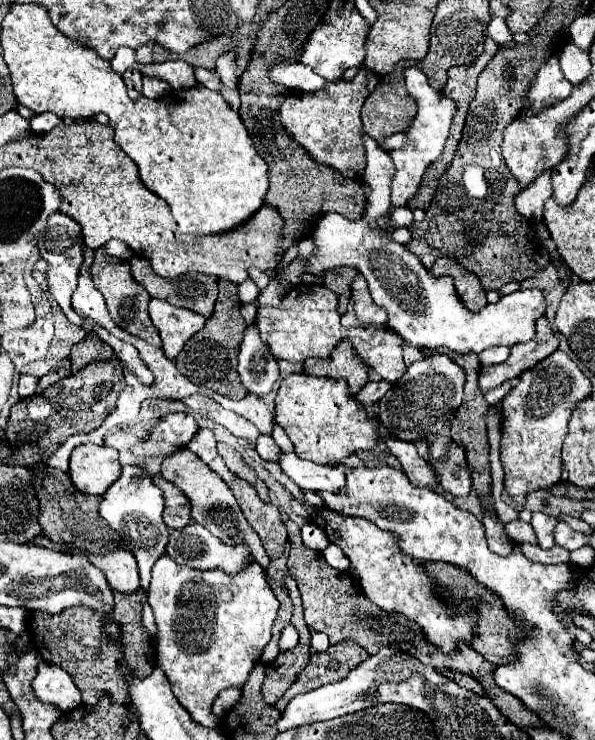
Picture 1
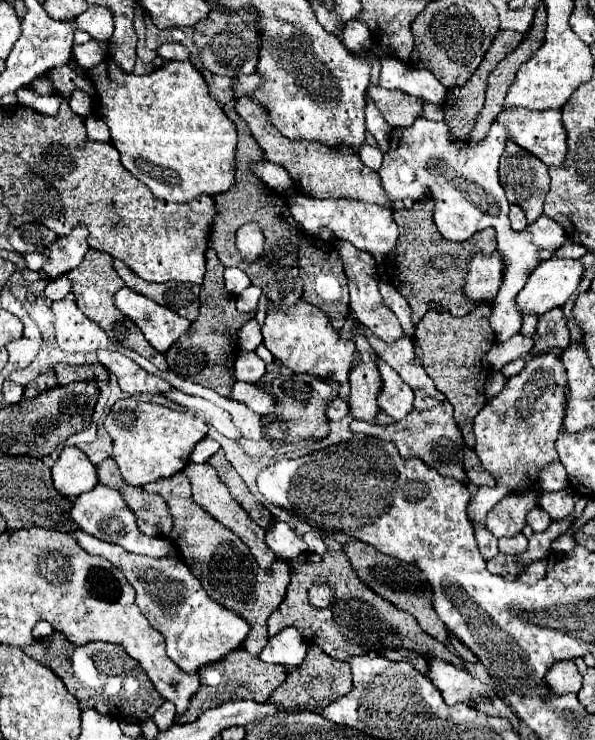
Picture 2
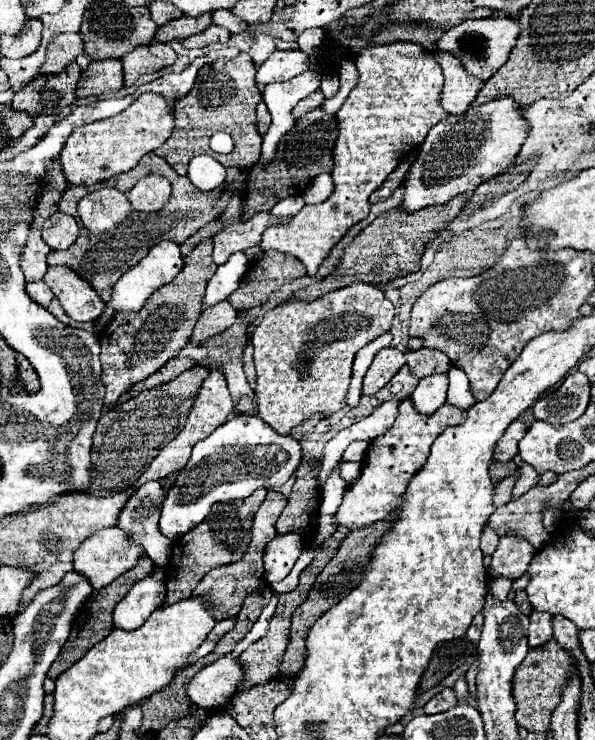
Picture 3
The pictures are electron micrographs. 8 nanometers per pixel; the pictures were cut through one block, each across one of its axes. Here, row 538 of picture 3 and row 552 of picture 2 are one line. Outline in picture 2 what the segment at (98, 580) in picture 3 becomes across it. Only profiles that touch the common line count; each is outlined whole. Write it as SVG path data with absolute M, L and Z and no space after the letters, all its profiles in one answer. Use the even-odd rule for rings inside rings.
M82 530L72 532L74 540L94 556L102 556L122 570L126 580L136 590L136 604L140 612L148 618L148 622L160 630L166 640L168 656L184 670L198 672L200 666L222 660L228 652L242 646L244 638L250 632L246 620L236 616L234 612L216 604L200 586L200 582L192 576L188 566L176 558L150 558L126 552L118 544L102 542Z

